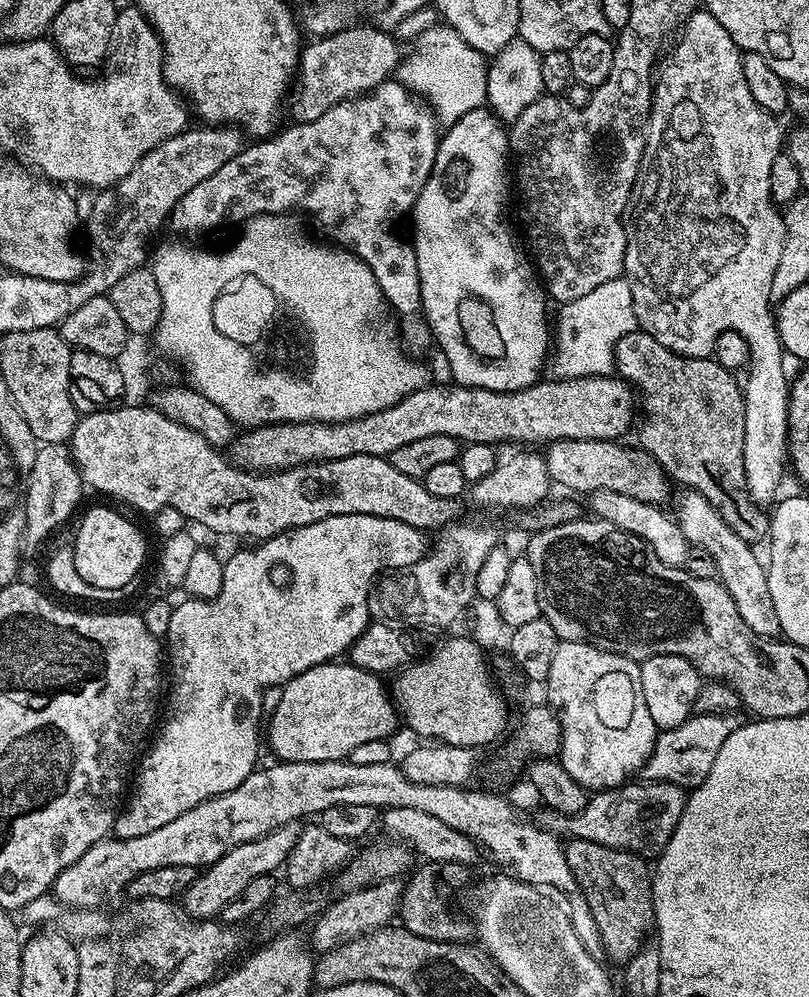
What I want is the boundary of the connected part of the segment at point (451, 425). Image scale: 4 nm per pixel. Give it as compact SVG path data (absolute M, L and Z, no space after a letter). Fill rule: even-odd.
M611 374L604 376L588 376L574 377L572 379L551 378L541 379L535 384L531 384L529 388L523 388L517 392L495 392L494 390L482 390L481 388L467 388L455 382L447 382L448 384L436 384L430 382L425 388L414 390L410 395L403 396L397 404L390 406L386 410L378 410L366 414L362 418L354 418L353 420L338 420L335 422L325 422L323 420L310 420L307 418L300 420L292 420L289 424L264 424L261 428L252 428L249 432L241 431L236 439L228 445L226 455L231 460L235 468L247 468L249 472L271 472L274 469L293 468L298 464L305 462L315 462L318 460L337 460L338 458L350 458L354 454L366 454L367 456L383 456L391 457L394 450L398 450L398 446L406 446L409 442L415 442L417 438L430 438L430 434L446 434L453 436L454 439L463 442L465 445L472 443L486 443L493 446L500 446L503 440L521 440L524 446L540 446L554 440L614 440L619 441L620 436L624 436L628 432L628 427L632 424L632 415L637 415L638 400L634 395L633 385L619 375Z

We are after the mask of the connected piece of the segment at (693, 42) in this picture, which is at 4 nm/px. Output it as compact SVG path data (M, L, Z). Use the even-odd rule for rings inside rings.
M707 10L693 12L671 48L654 76L652 111L648 113L644 134L644 157L640 160L640 172L636 175L623 221L628 234L623 275L633 295L639 331L650 334L679 356L711 357L716 351L718 334L726 330L734 330L746 338L752 358L748 384L746 380L743 385L746 414L746 438L742 438L744 485L753 504L772 506L781 495L780 483L789 463L790 376L782 366L786 353L778 338L770 294L774 270L778 270L783 242L787 238L785 217L772 203L770 194L770 169L774 167L774 158L782 154L780 124L776 121L779 119L754 102L742 74L744 58L740 47L730 34L726 34L722 22L718 22L714 14Z

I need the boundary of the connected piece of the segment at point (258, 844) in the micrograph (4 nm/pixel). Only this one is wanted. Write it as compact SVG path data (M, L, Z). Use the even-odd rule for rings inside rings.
M293 822L283 824L281 828L270 830L250 842L242 842L242 846L234 846L218 862L208 865L197 875L195 882L183 894L182 907L189 916L196 920L210 920L219 917L220 911L227 904L241 899L245 895L244 891L251 886L255 880L260 880L263 876L268 876L271 872L276 872L285 867L288 863L290 850L294 850L294 842L298 842L298 834L301 825Z

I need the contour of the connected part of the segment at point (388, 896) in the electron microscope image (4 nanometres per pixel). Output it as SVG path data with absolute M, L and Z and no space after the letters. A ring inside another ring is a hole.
M399 879L380 880L364 888L345 891L321 914L312 928L310 944L317 953L329 952L359 936L389 927L400 911L402 884Z

